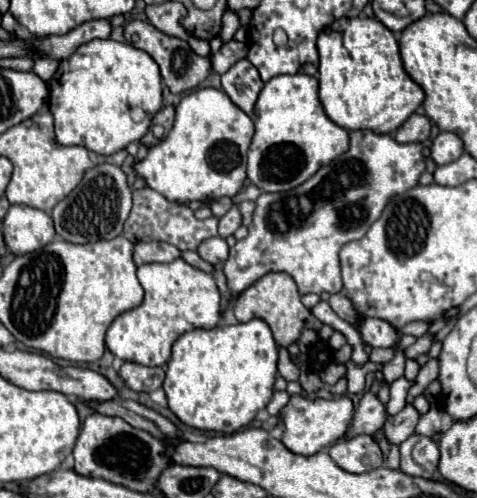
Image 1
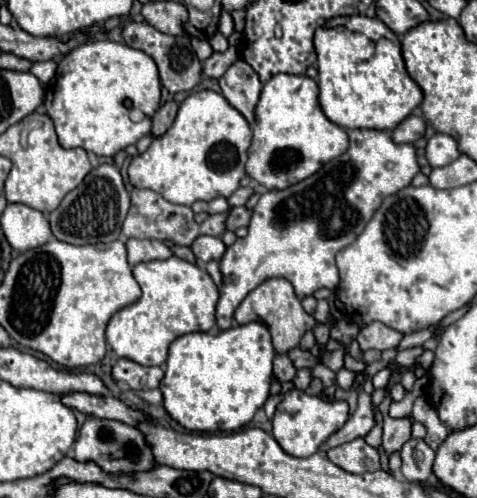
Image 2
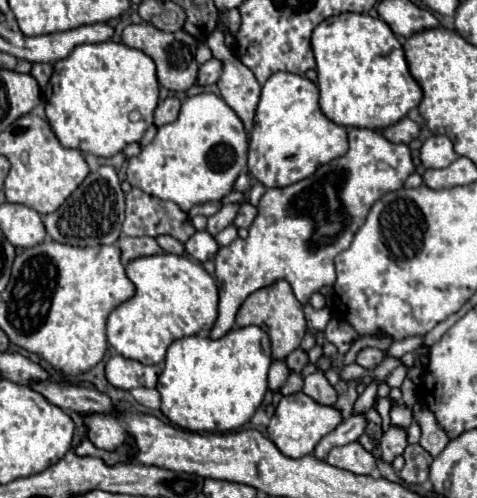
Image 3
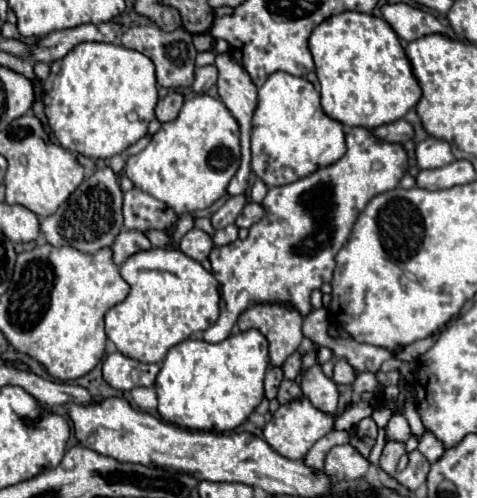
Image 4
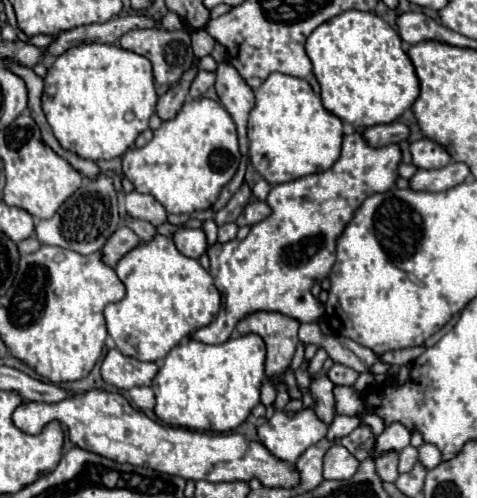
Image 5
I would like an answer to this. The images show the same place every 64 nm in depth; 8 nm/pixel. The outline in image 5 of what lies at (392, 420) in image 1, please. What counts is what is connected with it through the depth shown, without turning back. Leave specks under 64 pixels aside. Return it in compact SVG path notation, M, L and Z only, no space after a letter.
M388 452L376 458L376 474L382 482L396 482L398 478L398 452Z

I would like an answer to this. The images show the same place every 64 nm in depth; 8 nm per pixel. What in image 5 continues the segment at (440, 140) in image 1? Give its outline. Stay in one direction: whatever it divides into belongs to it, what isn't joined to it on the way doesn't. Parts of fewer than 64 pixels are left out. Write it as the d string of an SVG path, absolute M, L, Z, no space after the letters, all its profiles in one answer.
M428 138L412 142L410 154L412 154L412 164L416 168L442 168L450 162L448 152Z

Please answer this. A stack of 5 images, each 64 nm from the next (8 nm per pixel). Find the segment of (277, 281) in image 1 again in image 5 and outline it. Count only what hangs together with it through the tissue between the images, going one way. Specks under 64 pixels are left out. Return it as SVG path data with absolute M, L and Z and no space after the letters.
M256 312L238 322L240 336L258 334L266 342L266 376L274 386L284 382L284 374L298 346L298 322L278 312Z

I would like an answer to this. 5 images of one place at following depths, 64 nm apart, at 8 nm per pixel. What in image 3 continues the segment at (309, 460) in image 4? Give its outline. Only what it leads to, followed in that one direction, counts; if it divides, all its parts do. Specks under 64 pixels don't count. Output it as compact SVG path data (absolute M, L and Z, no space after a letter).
M350 416L348 420L344 420L338 428L334 428L330 434L326 434L314 448L314 456L318 460L324 460L326 454L330 452L330 448L340 446L340 444L350 444L354 440L358 440L358 436L364 432L366 428L366 418L364 416Z

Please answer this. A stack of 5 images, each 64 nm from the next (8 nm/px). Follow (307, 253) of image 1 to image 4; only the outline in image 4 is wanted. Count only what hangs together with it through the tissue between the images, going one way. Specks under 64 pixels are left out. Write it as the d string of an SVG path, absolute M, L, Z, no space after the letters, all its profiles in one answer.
M352 128L346 144L346 154L338 162L292 184L270 188L262 200L266 216L250 226L246 240L212 248L212 274L218 280L222 302L220 318L202 332L202 340L210 344L226 340L238 316L254 304L280 304L302 316L314 310L310 292L332 280L334 258L346 244L364 204L372 196L396 188L408 170L402 144L378 142L368 128Z

